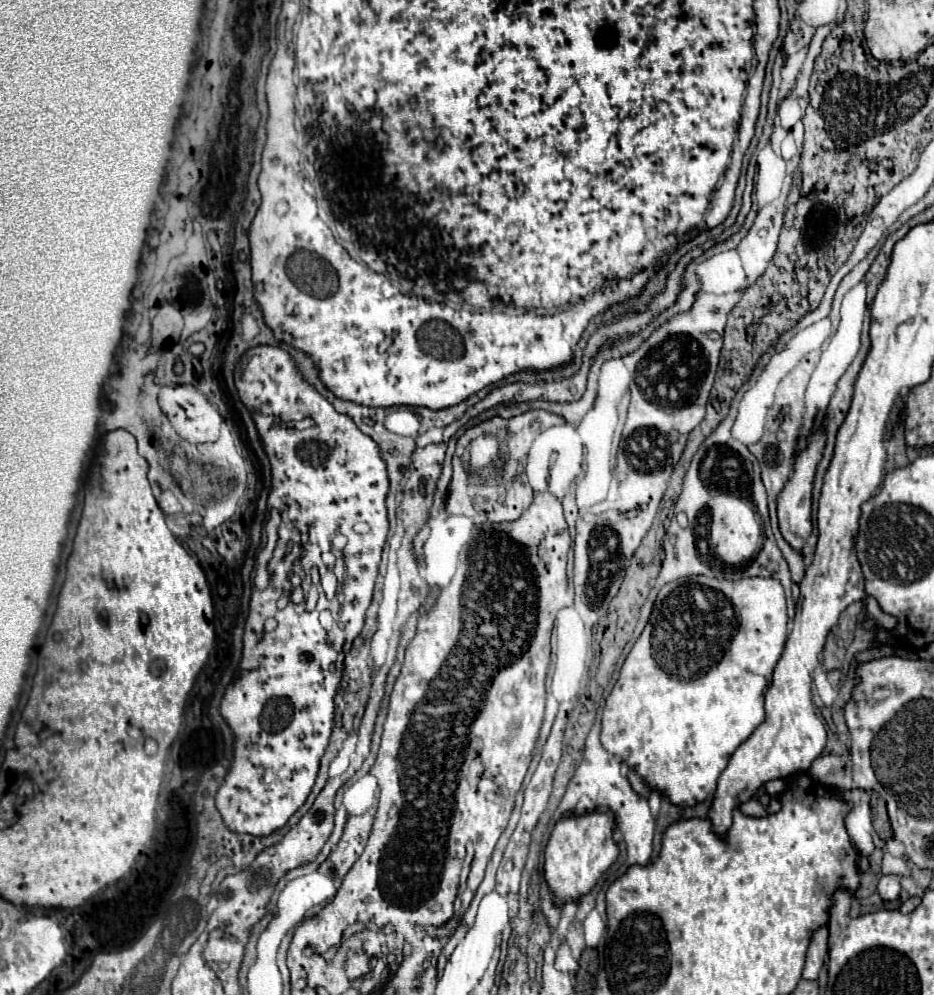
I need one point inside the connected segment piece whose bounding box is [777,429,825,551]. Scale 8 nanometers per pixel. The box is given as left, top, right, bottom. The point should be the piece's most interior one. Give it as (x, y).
(794, 510)

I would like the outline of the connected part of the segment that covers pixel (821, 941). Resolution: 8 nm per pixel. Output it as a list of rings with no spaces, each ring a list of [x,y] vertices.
[[[827,925],[813,931],[811,943],[807,949],[807,957],[805,957],[805,969],[803,969],[805,979],[817,979],[819,969],[823,967],[825,957],[827,957],[827,937],[829,937]]]

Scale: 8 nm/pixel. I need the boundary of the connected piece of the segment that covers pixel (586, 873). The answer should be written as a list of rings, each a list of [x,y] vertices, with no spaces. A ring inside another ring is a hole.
[[[593,811],[585,815],[567,815],[563,817],[545,847],[545,881],[549,885],[549,891],[553,895],[555,905],[565,905],[567,901],[579,901],[583,895],[587,895],[599,877],[617,861],[619,849],[613,841],[613,819],[607,813]]]

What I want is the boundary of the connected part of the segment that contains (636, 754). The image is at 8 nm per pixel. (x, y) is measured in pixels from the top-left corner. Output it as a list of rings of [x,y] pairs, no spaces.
[[[693,575],[693,577],[683,577],[677,581],[667,583],[655,601],[653,613],[651,613],[651,621],[645,625],[641,637],[637,639],[637,643],[633,645],[633,649],[629,651],[619,679],[613,687],[613,691],[609,693],[607,701],[605,701],[605,711],[603,711],[603,729],[601,729],[601,745],[617,755],[619,759],[623,759],[629,767],[633,767],[643,779],[645,783],[653,789],[657,789],[659,793],[663,793],[667,797],[669,803],[673,805],[697,805],[701,801],[705,801],[717,785],[719,775],[723,773],[723,769],[727,767],[727,761],[731,757],[731,753],[753,733],[753,729],[757,729],[763,719],[765,719],[765,709],[763,709],[763,701],[765,701],[765,691],[771,685],[773,679],[773,669],[785,649],[785,641],[787,641],[787,609],[785,609],[785,593],[781,583],[777,583],[777,579],[761,579],[761,577],[753,577],[753,579],[739,579],[739,581],[727,581],[727,579],[715,579],[715,577],[701,577],[701,575]]]

